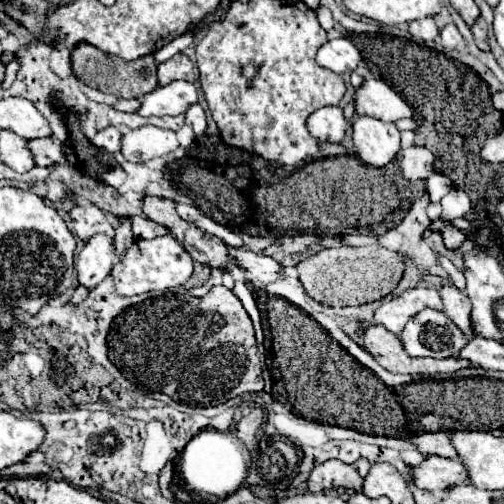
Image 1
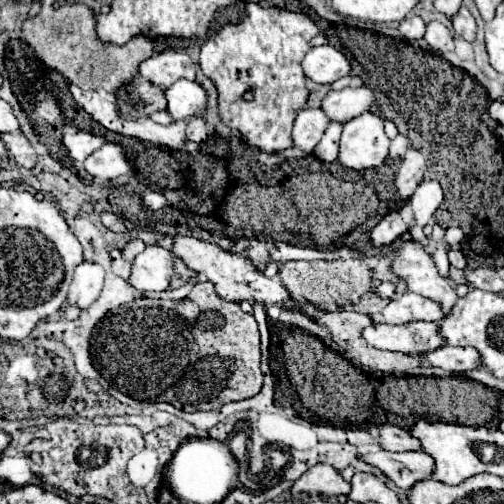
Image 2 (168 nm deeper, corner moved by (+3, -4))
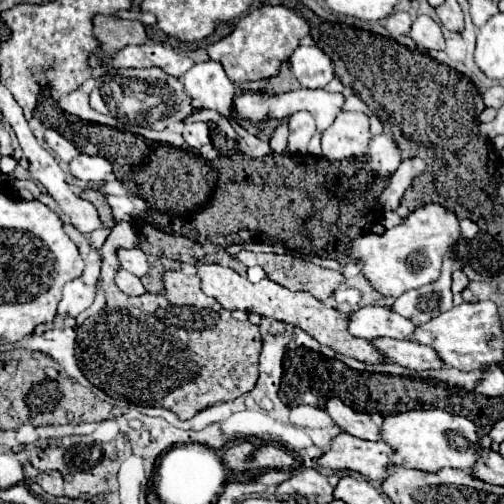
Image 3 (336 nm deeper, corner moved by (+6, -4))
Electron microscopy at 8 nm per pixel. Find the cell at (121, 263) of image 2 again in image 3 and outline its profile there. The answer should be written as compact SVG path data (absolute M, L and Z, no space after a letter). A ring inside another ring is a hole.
M123 269L117 273L115 283L117 283L117 287L119 287L123 293L127 293L127 295L143 295L143 293L145 293L145 287L141 285L139 277L135 277L135 275L131 275L131 273L123 271Z

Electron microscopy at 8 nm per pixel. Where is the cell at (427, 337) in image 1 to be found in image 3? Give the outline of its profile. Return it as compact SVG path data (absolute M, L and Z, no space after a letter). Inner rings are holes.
M361 307L349 315L349 333L363 339L375 337L393 337L393 339L409 339L415 331L415 325L391 311L389 307Z

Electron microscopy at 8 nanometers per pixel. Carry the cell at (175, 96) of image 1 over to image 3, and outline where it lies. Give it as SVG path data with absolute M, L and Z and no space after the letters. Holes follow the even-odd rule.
M203 61L193 65L183 77L185 93L193 99L193 107L217 109L223 117L233 121L231 99L235 95L235 85L225 75L225 69L217 61Z

